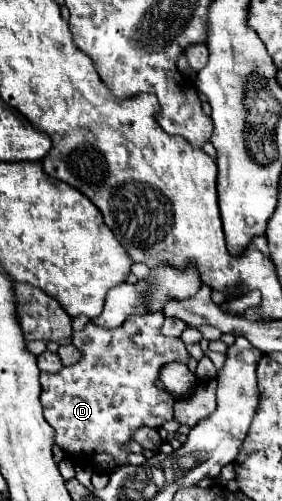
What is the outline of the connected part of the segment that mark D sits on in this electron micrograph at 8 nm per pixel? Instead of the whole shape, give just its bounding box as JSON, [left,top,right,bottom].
[40,311,190,473]

